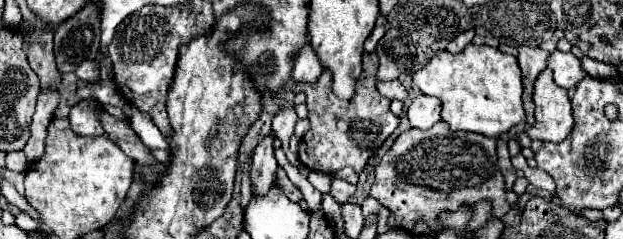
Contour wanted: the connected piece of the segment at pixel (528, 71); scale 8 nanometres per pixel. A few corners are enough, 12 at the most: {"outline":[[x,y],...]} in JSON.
{"outline":[[519,47],[523,71],[523,103],[533,123],[533,83],[547,67],[549,53],[541,47]]}

